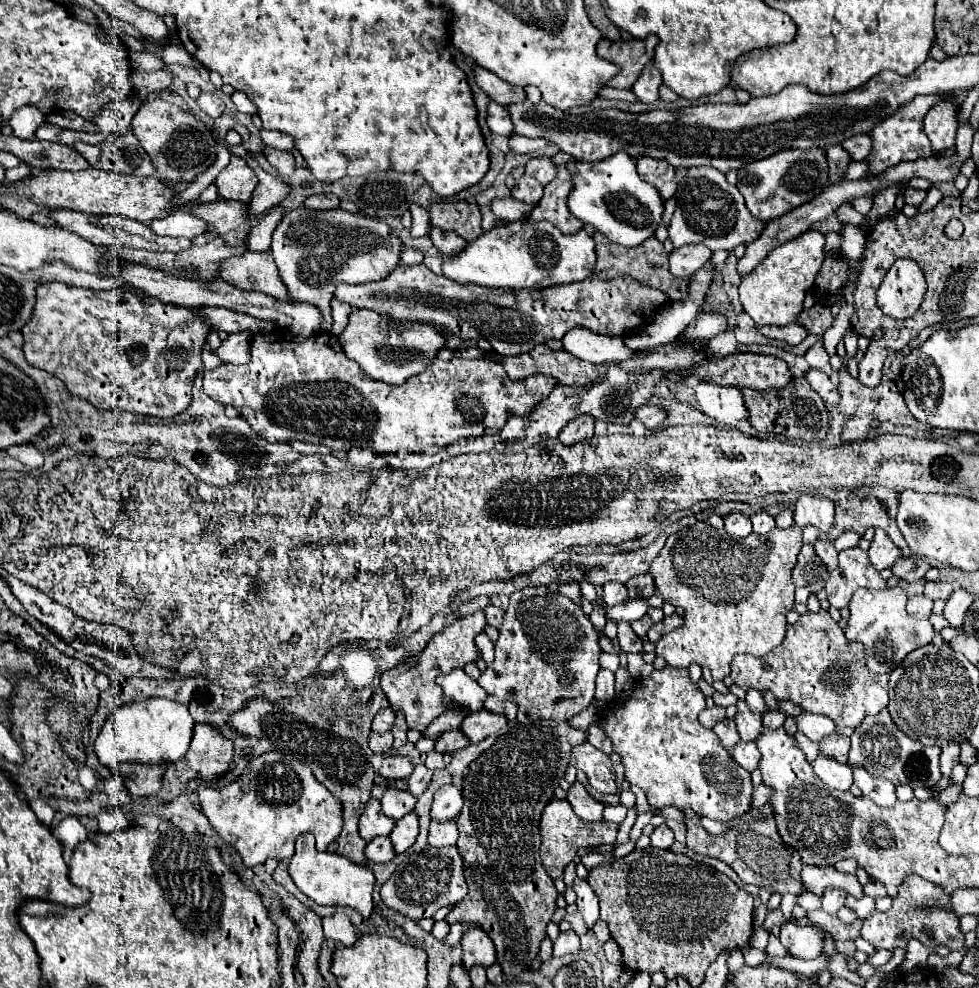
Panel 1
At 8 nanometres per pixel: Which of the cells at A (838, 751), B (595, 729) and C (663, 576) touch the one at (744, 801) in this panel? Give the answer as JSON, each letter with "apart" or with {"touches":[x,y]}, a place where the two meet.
{"A":"apart","B":{"touches":[606,733]},"C":{"touches":[678,666]}}

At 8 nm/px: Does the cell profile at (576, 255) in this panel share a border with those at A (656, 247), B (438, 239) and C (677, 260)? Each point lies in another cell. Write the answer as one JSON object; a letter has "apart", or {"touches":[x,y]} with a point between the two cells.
{"A":{"touches":[594,252]},"B":{"touches":[456,252]},"C":"apart"}

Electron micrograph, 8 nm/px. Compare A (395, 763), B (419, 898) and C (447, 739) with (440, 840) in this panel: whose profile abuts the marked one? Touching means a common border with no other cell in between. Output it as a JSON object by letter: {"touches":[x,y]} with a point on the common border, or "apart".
{"A":"apart","B":{"touches":[441,847]},"C":"apart"}

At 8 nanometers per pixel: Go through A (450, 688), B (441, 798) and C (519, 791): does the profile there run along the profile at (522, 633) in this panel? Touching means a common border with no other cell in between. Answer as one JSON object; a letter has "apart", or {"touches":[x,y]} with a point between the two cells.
{"A":{"touches":[482,688]},"B":"apart","C":{"touches":[543,720]}}

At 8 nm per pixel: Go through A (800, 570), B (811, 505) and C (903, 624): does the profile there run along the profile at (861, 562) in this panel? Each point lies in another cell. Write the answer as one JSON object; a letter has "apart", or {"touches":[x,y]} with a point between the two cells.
{"A":{"touches":[827,580]},"B":"apart","C":{"touches":[866,588]}}

